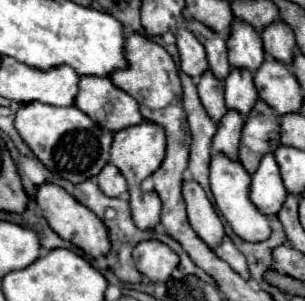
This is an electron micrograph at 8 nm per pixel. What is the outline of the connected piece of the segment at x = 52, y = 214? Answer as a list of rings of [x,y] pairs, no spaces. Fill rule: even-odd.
[[[43,183],[35,195],[37,205],[43,209],[45,219],[49,223],[49,227],[65,241],[71,241],[73,245],[77,245],[79,249],[83,249],[89,257],[97,259],[97,257],[105,257],[111,251],[111,241],[109,241],[109,233],[103,225],[103,221],[85,205],[81,205],[77,199],[73,199],[65,189],[61,189],[59,185],[53,183]]]

